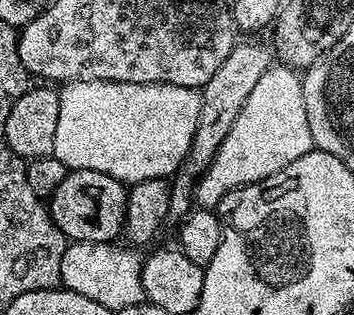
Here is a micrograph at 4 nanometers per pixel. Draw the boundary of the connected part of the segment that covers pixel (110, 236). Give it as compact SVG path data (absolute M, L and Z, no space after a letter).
M92 169L67 170L64 181L60 181L60 185L56 185L56 189L48 196L50 219L60 229L60 233L66 235L67 240L75 243L80 241L92 241L93 243L115 242L123 234L126 225L127 190L127 184L120 182L108 173L96 173Z

